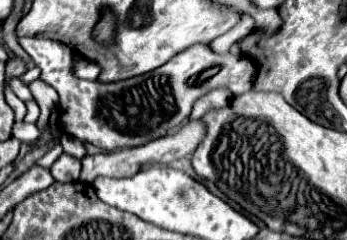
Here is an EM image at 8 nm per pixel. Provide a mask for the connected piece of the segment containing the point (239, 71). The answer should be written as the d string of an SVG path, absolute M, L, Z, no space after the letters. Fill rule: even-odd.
M19 38L19 44L41 70L39 78L59 94L59 128L65 134L103 150L143 146L153 138L161 138L191 114L191 106L197 98L219 86L227 86L233 94L243 94L251 90L257 74L247 56L229 52L219 54L211 50L209 44L195 44L153 72L123 82L101 84L81 80L73 74L71 50L59 41Z

